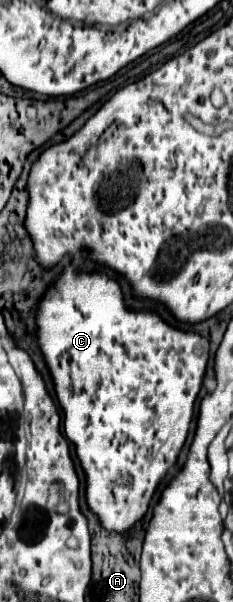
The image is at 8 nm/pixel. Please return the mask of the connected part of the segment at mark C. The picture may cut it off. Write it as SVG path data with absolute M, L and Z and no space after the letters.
M64 270L64 274L58 278L58 282L46 292L46 296L40 302L38 308L38 338L40 338L40 350L46 358L46 364L52 372L54 384L56 384L56 396L58 402L64 410L64 434L66 438L76 444L76 454L78 460L86 472L86 500L88 506L94 514L100 516L100 522L106 530L116 530L116 532L124 532L128 530L136 520L140 520L144 516L144 512L148 510L150 498L158 486L158 482L162 480L162 476L168 472L168 468L176 462L186 436L188 436L188 428L192 422L192 412L194 412L194 400L200 392L202 386L202 378L206 372L206 362L208 362L208 340L198 336L198 334L186 334L182 330L172 328L170 324L166 324L158 314L154 312L134 312L128 310L122 302L122 292L120 286L100 274L80 274L74 270Z

